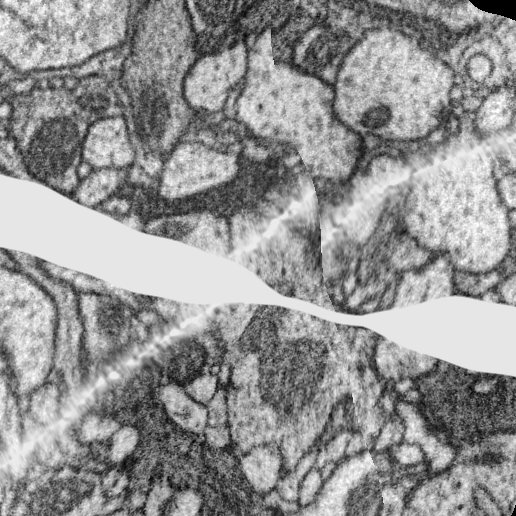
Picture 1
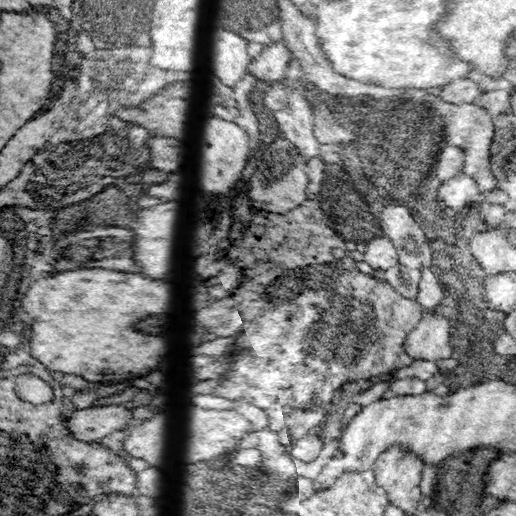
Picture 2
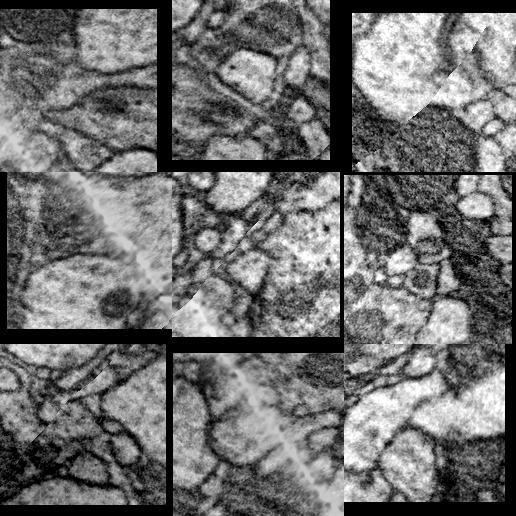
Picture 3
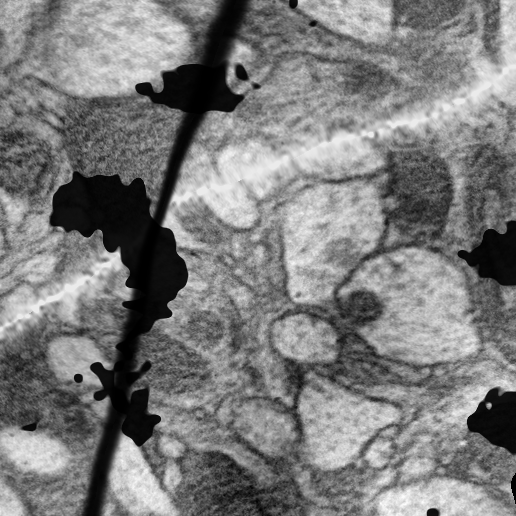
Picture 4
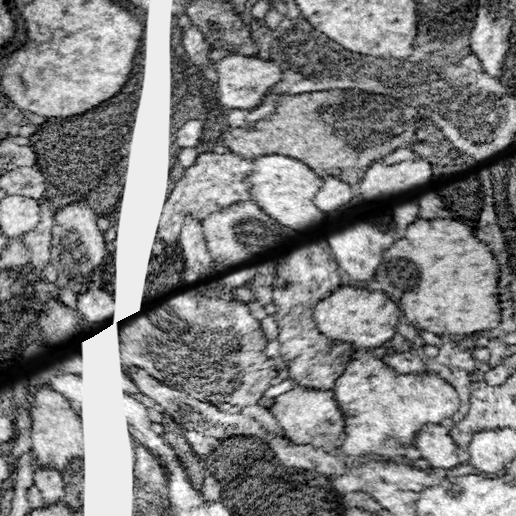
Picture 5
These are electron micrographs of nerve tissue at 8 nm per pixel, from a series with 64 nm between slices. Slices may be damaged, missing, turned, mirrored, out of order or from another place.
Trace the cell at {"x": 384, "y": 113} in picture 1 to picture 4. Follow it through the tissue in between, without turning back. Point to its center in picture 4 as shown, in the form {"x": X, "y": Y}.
{"x": 406, "y": 306}

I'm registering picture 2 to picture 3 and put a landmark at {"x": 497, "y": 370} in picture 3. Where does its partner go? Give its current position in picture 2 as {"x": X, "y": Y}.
{"x": 484, "y": 395}

